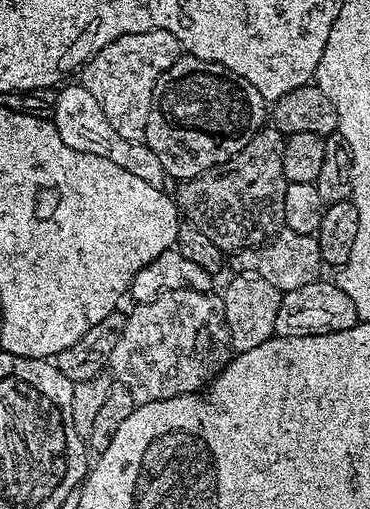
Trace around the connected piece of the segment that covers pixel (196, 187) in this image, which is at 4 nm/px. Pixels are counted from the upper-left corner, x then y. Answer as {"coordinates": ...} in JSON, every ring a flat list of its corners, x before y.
{"coordinates":[[265,124,260,131,228,162,215,166,212,170,202,172,196,178,185,178,174,190,174,201,184,222,194,224,198,232,203,232,209,240,214,240,218,248,225,252,245,250,251,246,263,246,269,238,280,233,284,220,286,188,289,182,282,172,282,152,285,135,277,126]]}

